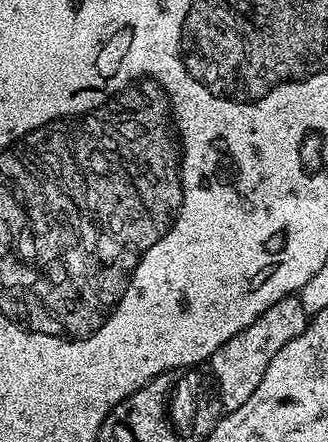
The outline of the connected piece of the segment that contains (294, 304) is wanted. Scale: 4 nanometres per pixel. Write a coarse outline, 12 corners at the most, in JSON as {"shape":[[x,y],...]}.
{"shape":[[298,295],[273,302],[212,354],[227,412],[265,378],[269,362],[307,328]]}

